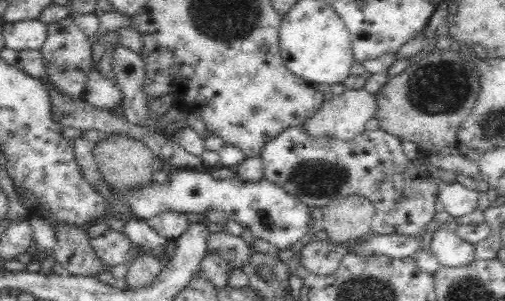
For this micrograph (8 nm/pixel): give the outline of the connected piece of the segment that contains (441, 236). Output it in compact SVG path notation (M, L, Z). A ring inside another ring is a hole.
M450 225L432 232L430 251L441 266L462 266L475 259L474 245L460 239Z

